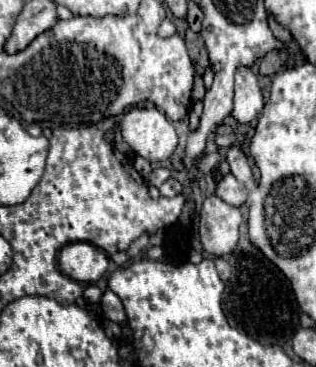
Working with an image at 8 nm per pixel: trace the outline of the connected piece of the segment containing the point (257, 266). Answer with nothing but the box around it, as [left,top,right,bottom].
[222,205,300,345]

